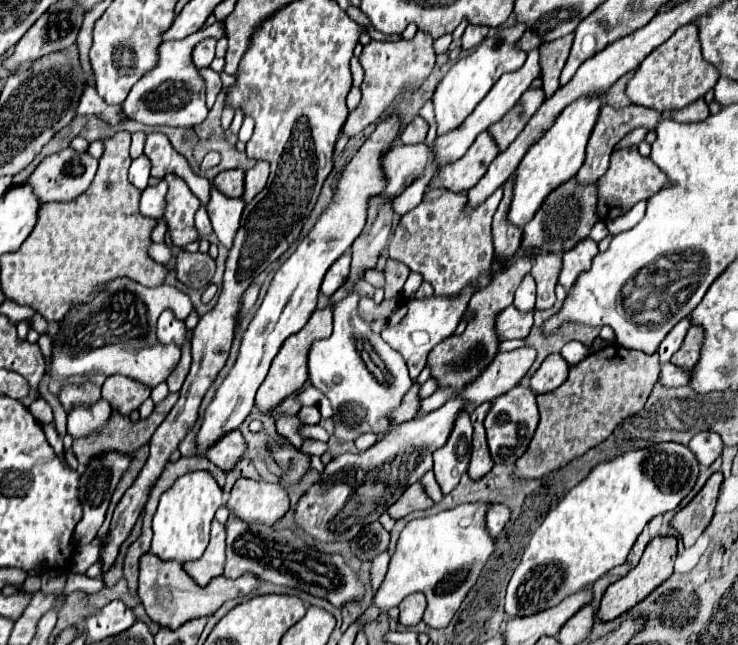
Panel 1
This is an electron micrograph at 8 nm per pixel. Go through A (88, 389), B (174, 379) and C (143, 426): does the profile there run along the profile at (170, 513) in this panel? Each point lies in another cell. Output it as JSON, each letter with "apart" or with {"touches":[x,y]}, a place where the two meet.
{"A":"apart","B":"apart","C":"apart"}

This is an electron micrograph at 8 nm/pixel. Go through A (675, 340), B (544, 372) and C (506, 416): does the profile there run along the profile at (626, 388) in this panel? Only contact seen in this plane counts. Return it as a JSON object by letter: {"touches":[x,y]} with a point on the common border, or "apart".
{"A":{"touches":[659,357]},"B":{"touches":[559,385]},"C":{"touches":[535,429]}}

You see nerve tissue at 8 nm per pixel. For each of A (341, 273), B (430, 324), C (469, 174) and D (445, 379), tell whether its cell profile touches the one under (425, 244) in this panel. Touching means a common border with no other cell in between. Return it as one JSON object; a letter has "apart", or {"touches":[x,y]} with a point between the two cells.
{"A":"apart","B":{"touches":[455,296]},"C":{"touches":[457,192]},"D":{"touches":[488,284]}}

